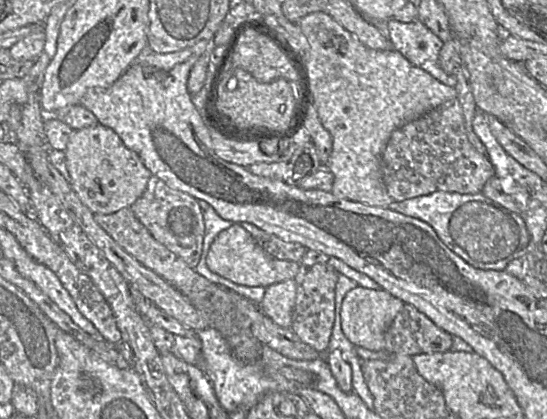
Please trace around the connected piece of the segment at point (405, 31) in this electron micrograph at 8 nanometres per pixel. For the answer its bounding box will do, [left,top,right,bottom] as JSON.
[387,19,457,88]

